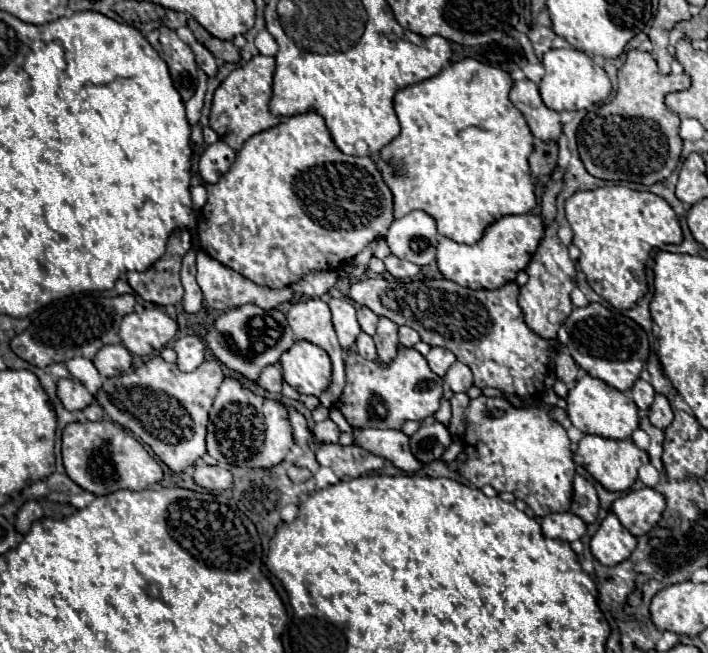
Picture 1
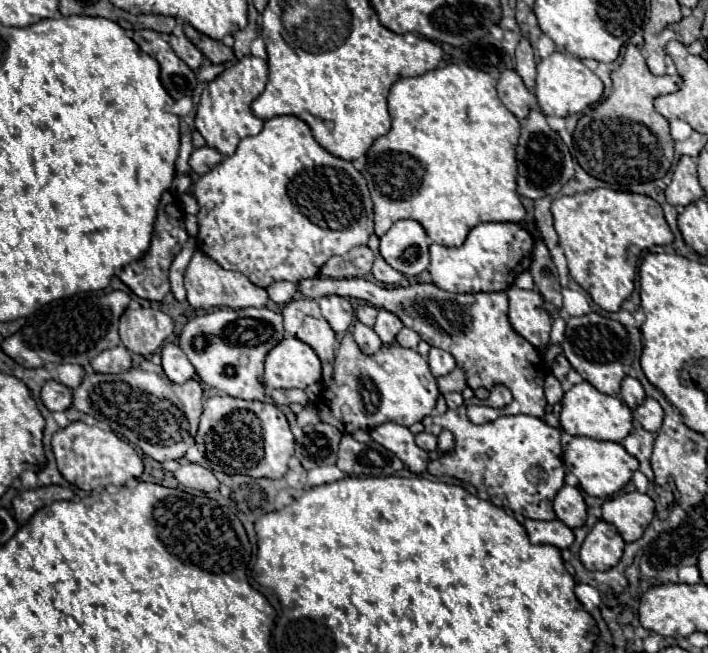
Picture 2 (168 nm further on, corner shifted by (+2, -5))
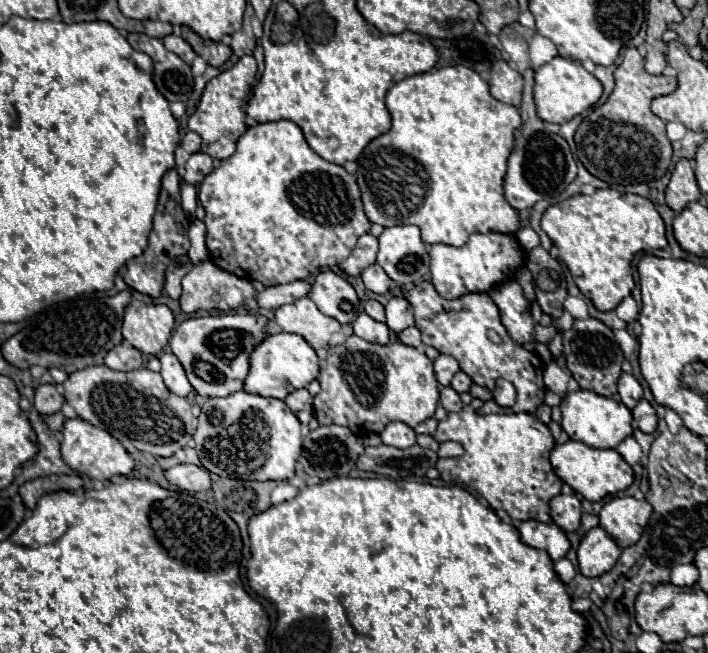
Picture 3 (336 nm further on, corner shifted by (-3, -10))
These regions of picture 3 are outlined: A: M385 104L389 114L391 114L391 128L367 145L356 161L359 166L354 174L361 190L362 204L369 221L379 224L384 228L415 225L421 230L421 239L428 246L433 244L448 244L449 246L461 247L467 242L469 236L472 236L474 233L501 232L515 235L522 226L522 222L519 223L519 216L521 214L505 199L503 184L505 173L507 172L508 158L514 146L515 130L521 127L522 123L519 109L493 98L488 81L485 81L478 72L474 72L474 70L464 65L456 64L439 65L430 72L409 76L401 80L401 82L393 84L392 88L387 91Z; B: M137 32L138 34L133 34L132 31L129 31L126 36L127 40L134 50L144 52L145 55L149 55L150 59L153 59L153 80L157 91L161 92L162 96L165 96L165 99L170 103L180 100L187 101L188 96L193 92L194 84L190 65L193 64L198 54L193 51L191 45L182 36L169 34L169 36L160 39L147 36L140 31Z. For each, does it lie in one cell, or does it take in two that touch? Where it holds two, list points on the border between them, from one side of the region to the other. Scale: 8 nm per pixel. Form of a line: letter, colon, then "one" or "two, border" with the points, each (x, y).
A: one
B: two, border (162, 38), (162, 43), (189, 65)

